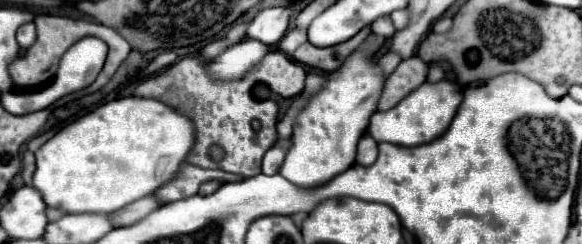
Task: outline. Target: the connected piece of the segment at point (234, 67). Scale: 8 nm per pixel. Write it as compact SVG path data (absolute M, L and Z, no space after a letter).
M244 39L232 47L228 47L226 53L218 55L218 59L212 59L208 63L208 73L214 79L240 79L250 67L258 65L262 57L266 57L270 51L268 45L252 39Z

